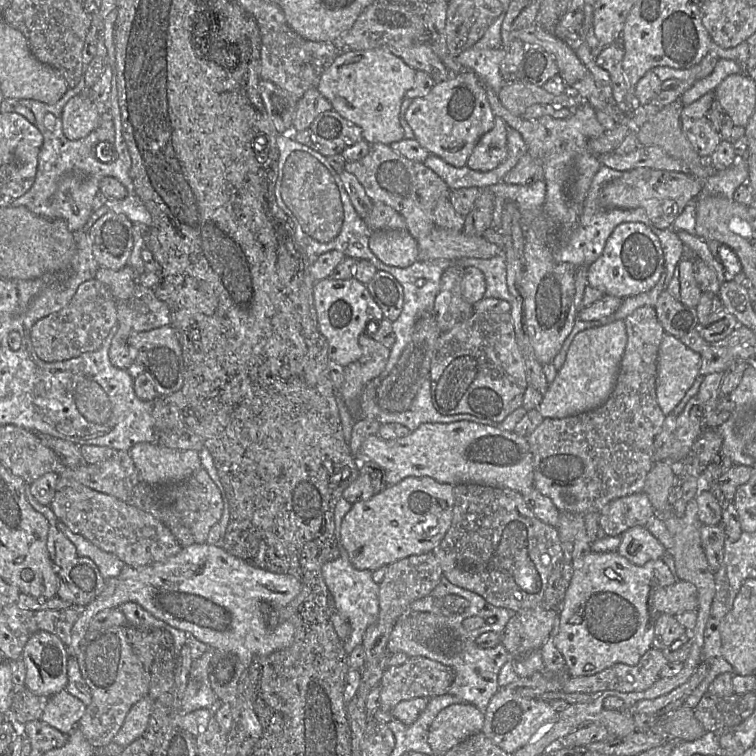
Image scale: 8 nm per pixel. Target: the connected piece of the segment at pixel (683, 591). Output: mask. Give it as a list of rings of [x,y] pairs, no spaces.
[[[684,580],[655,589],[653,607],[657,614],[677,615],[685,611],[698,609],[698,592],[696,587]]]

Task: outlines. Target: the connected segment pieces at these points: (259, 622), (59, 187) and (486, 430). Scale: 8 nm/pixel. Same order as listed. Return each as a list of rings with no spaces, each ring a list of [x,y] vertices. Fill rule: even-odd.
[[[195,542],[164,562],[143,567],[124,565],[117,576],[117,587],[111,596],[98,597],[88,606],[79,609],[79,617],[72,627],[70,642],[66,645],[66,649],[69,657],[78,655],[80,643],[88,631],[90,621],[96,614],[106,609],[118,608],[126,602],[135,602],[155,618],[184,631],[188,636],[196,638],[210,648],[236,655],[249,668],[255,658],[268,656],[292,644],[293,624],[284,621],[278,622],[276,626],[270,626],[268,612],[265,609],[276,610],[288,605],[297,597],[301,588],[300,580],[293,575],[274,573],[250,565],[230,555],[219,545]]]
[[[99,15],[93,16],[92,23],[87,33],[85,43],[82,49],[82,74],[79,83],[74,88],[68,88],[67,92],[54,104],[33,99],[20,99],[19,104],[29,108],[34,116],[35,125],[43,136],[43,144],[38,155],[38,167],[35,181],[31,188],[21,197],[14,200],[11,206],[25,206],[31,212],[49,219],[64,219],[69,230],[73,233],[83,229],[84,225],[92,215],[93,200],[100,191],[99,182],[103,177],[112,176],[118,179],[127,189],[127,196],[124,199],[108,199],[106,206],[117,213],[123,213],[133,223],[150,225],[151,214],[138,197],[129,171],[131,168],[131,156],[126,141],[122,135],[121,112],[118,103],[117,80],[116,86],[111,84],[111,92],[107,106],[113,117],[115,128],[115,141],[112,154],[103,158],[100,154],[100,148],[109,150],[104,147],[96,146],[98,157],[94,154],[93,147],[98,143],[98,133],[95,130],[90,132],[85,138],[79,140],[69,140],[63,133],[62,129],[62,112],[65,104],[75,95],[79,94],[86,88],[85,78],[88,66],[91,60],[101,53],[103,49],[103,32],[104,22]],[[47,113],[52,113],[56,118],[54,130],[50,131],[44,126],[44,117]],[[112,155],[115,158],[112,160]],[[69,194],[69,195],[68,195]]]
[[[470,421],[424,423],[407,436],[394,440],[370,435],[362,443],[360,457],[380,466],[387,485],[395,485],[407,477],[430,477],[450,485],[504,487],[522,495],[534,489],[533,456],[527,439],[514,431]]]

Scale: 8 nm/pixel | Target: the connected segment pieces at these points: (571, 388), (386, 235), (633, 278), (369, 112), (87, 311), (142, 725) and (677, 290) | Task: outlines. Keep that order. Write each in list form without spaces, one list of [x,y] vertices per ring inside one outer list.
[[[623,320],[580,331],[568,349],[565,363],[557,371],[555,380],[549,384],[538,406],[542,417],[561,419],[592,411],[605,404],[615,388],[626,343]]]
[[[407,229],[374,231],[369,248],[388,266],[406,268],[419,260],[417,241]]]
[[[639,221],[623,222],[607,239],[602,255],[588,267],[588,285],[604,294],[624,299],[651,290],[664,267],[664,252],[653,229]]]
[[[385,48],[347,49],[341,51],[325,68],[316,88],[331,103],[333,110],[361,128],[362,138],[369,144],[390,145],[404,139],[404,131],[400,124],[400,108],[407,90],[414,84],[415,74],[415,70]]]
[[[96,278],[83,282],[62,310],[38,320],[30,332],[33,349],[45,362],[59,362],[93,352],[101,347],[117,323],[117,301],[110,289]]]
[[[145,696],[135,703],[127,713],[124,723],[112,743],[125,748],[142,737],[148,727],[152,710],[153,701],[149,696]]]
[[[683,257],[679,261],[667,291],[684,305],[694,308],[697,306],[702,291],[695,280],[691,258]]]

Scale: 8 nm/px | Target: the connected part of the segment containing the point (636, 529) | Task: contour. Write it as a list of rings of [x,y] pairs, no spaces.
[[[633,526],[621,535],[617,552],[631,563],[641,566],[667,553],[660,541],[644,526]]]

